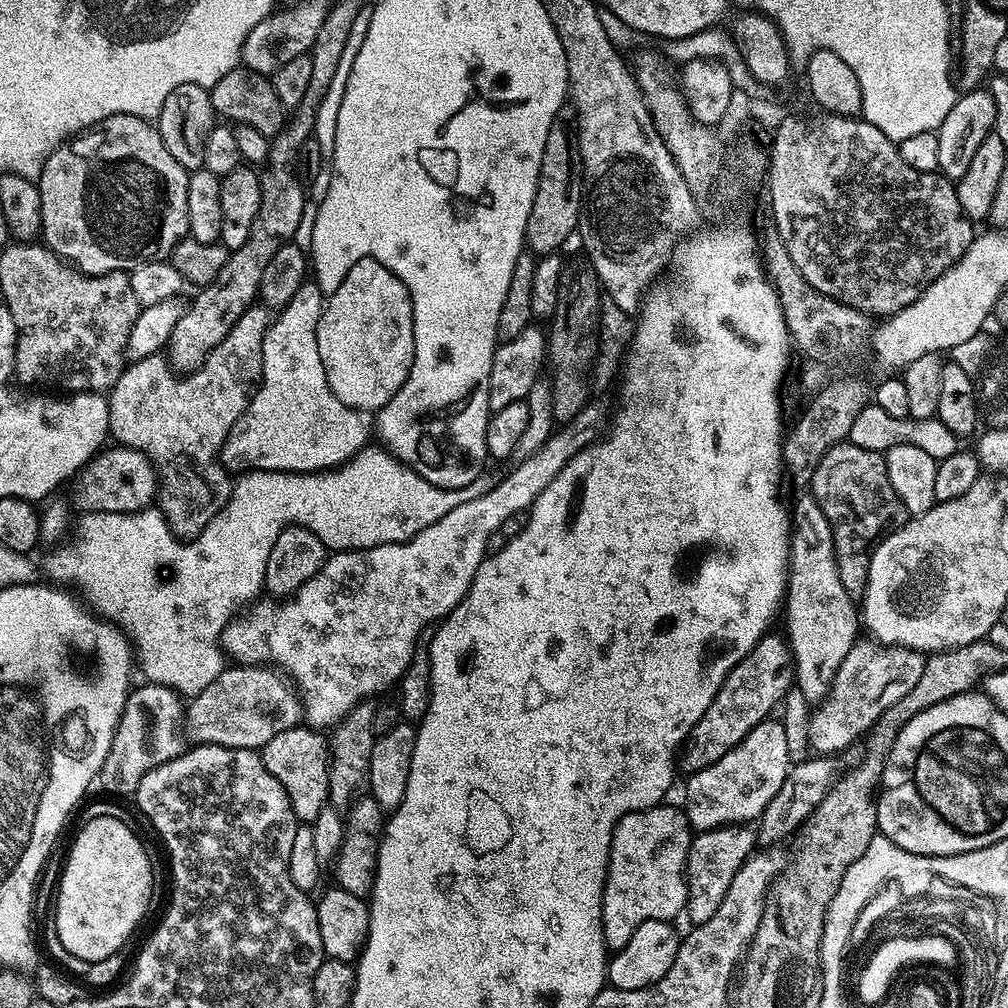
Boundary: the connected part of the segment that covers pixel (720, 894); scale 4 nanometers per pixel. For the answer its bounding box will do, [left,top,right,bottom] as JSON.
[686,823,758,925]

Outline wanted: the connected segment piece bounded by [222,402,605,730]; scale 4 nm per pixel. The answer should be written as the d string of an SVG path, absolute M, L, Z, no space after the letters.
M595 402L585 407L583 412L555 429L547 442L530 458L517 463L517 468L505 480L498 481L496 488L489 492L487 489L473 500L462 502L462 506L454 506L450 514L438 518L434 526L426 526L426 530L422 530L413 540L363 550L333 551L325 559L324 565L285 603L288 604L285 608L279 608L276 605L279 603L272 598L257 599L247 609L248 617L241 624L233 623L225 631L222 637L225 653L231 659L233 656L236 659L233 661L240 666L275 666L287 673L300 693L307 727L328 730L339 724L360 703L384 694L379 692L386 691L391 684L392 687L399 685L406 666L410 666L410 658L421 643L420 635L424 627L448 617L470 590L474 574L478 574L478 566L489 551L490 538L503 529L510 514L527 512L538 494L553 481L574 454L599 439L598 432L605 427L601 414Z

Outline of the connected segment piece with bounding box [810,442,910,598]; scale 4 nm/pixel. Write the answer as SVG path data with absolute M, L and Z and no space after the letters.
M847 442L835 444L826 450L826 458L822 458L818 470L814 470L810 494L818 506L822 506L822 514L826 514L832 527L842 586L846 586L854 598L863 597L872 549L910 518L902 498L898 498L898 494L894 494L894 486L890 486L890 474L886 474L883 455Z

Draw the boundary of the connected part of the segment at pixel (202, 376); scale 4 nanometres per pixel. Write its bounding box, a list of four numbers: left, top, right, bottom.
[107,307,270,536]

